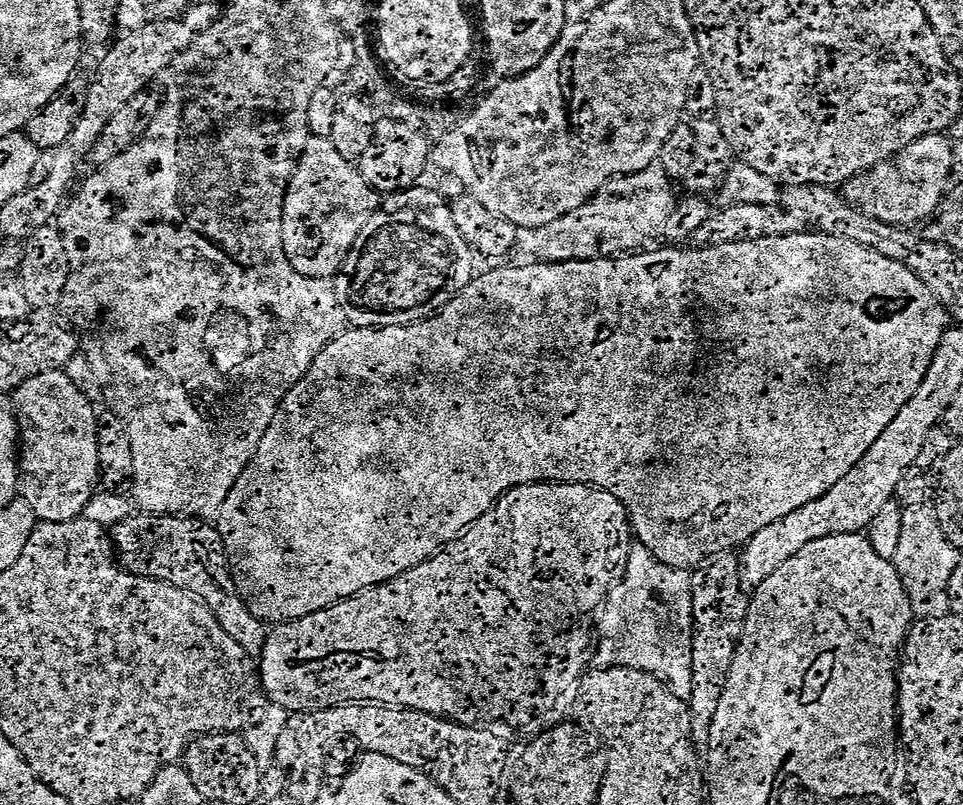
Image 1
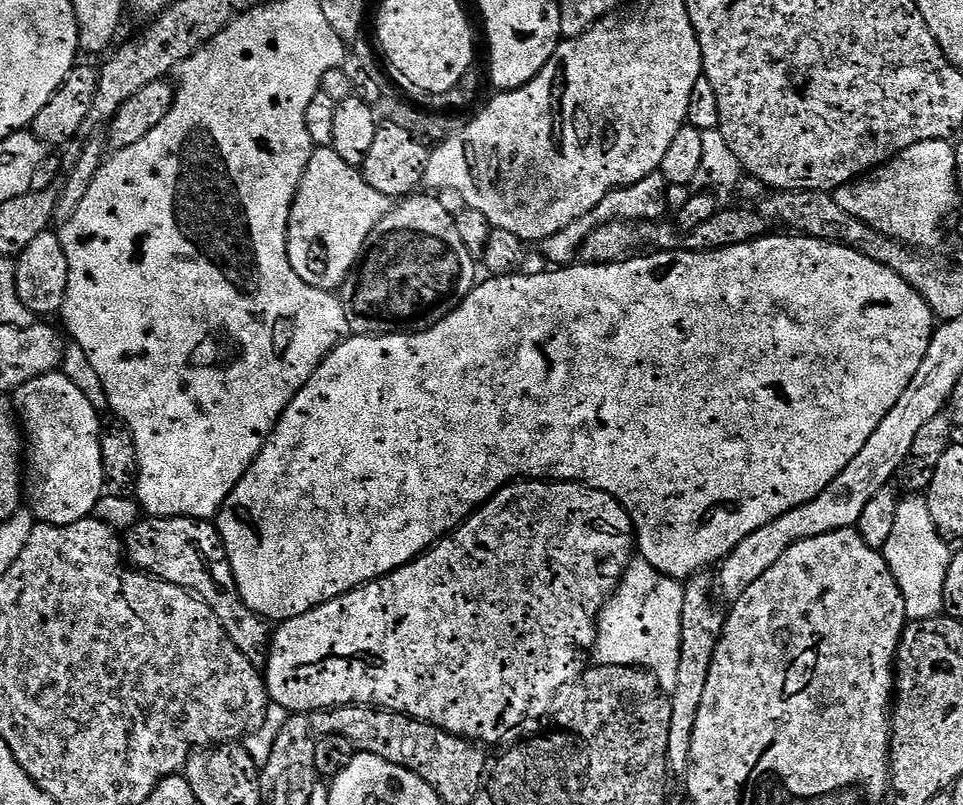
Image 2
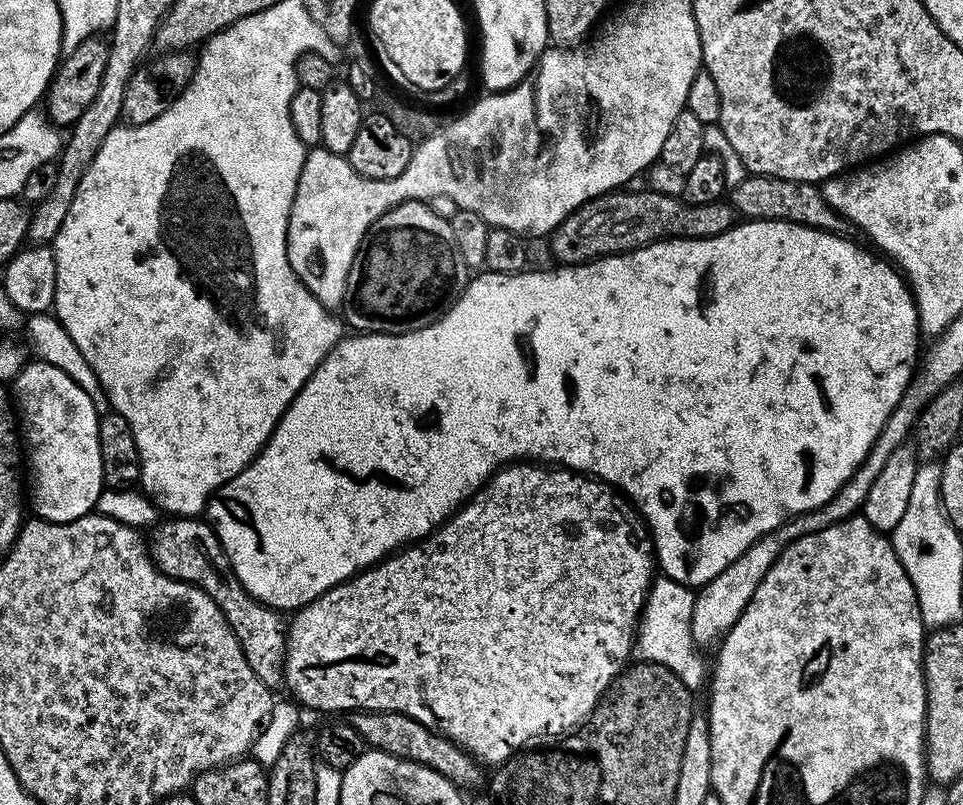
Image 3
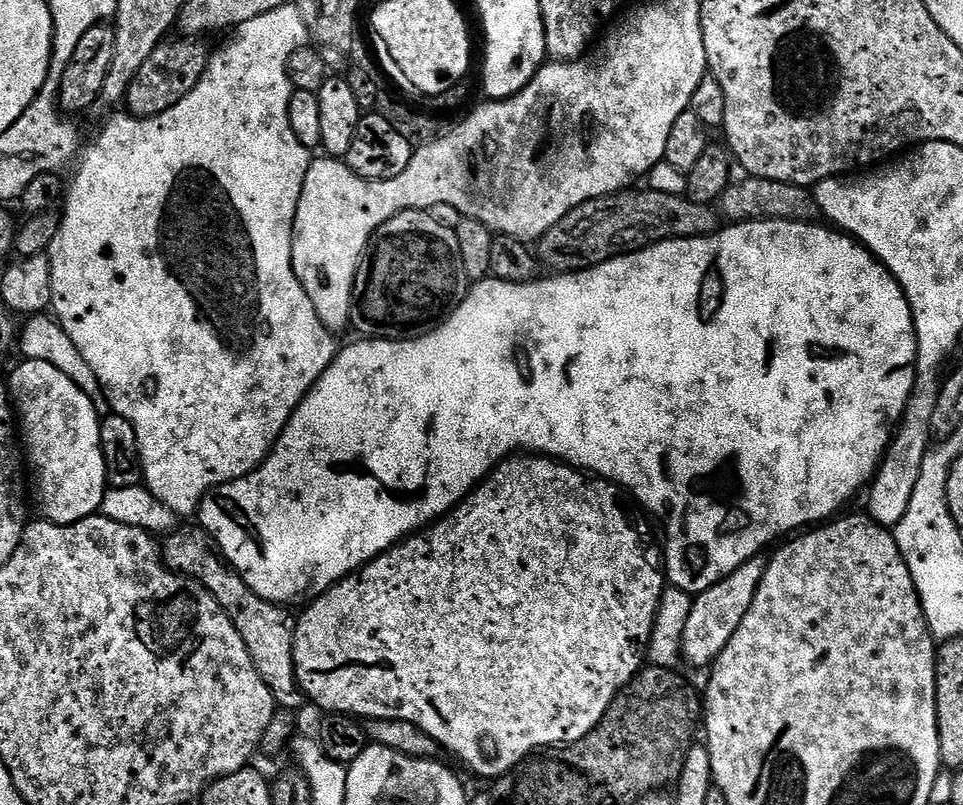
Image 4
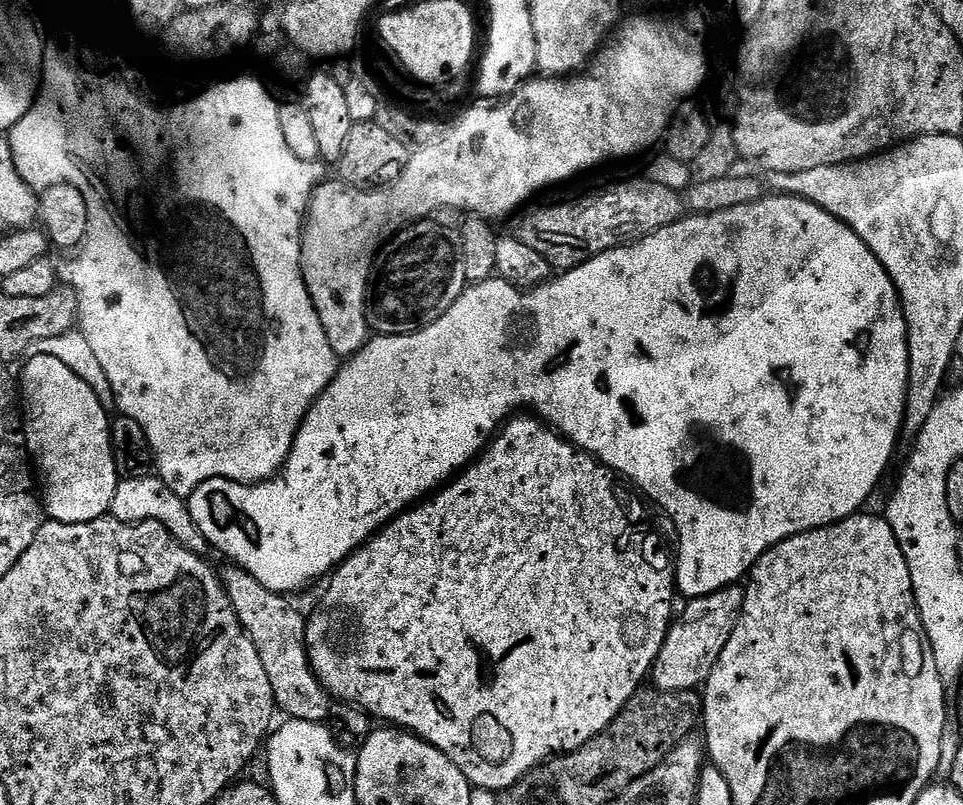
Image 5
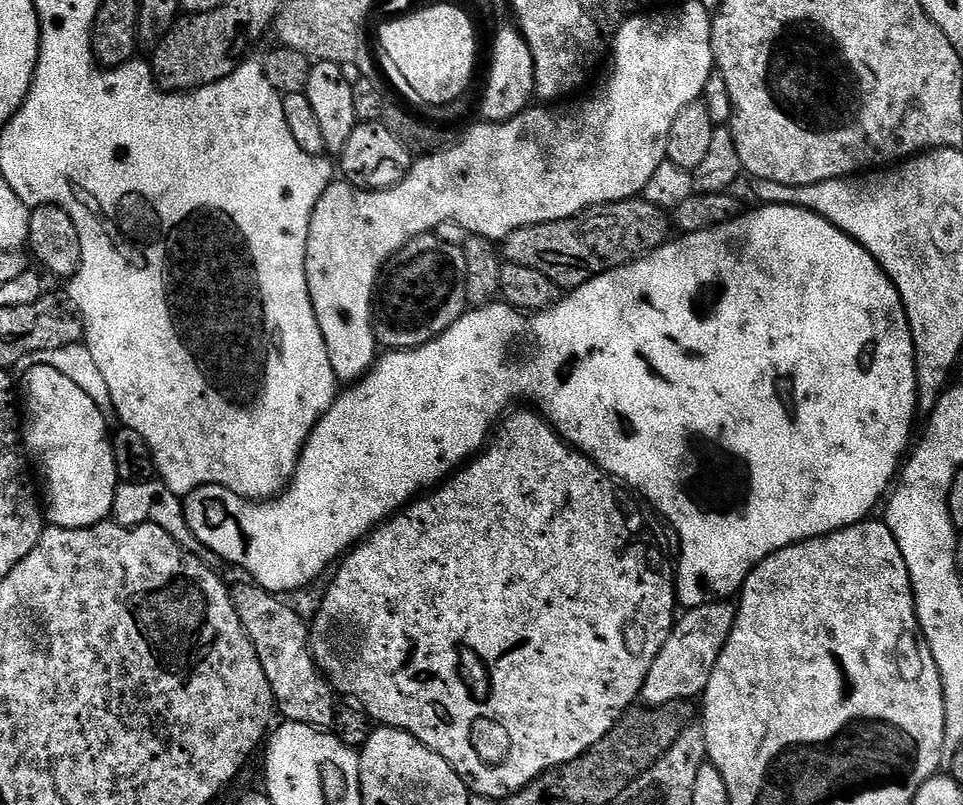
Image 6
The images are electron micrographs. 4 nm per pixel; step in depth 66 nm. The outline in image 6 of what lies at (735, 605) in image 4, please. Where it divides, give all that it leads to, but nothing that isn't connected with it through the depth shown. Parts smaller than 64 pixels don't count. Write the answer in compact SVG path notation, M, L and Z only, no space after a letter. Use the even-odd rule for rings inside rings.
M724 598L713 599L707 604L687 609L683 613L685 616L673 623L672 633L666 638L662 650L650 666L648 677L644 679L642 698L647 705L688 702L684 700L703 694L736 621L736 608L728 603Z

